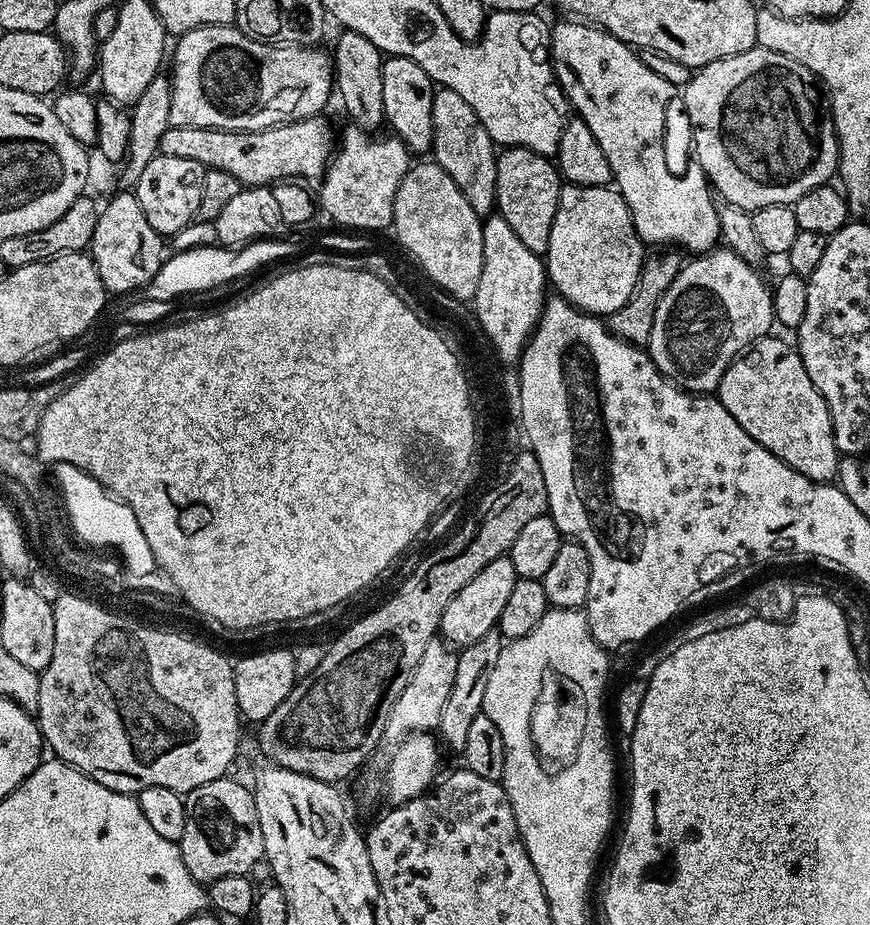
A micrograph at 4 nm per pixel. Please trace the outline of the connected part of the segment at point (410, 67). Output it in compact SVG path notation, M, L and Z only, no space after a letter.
M388 56L382 66L382 106L384 120L391 131L399 136L400 141L413 153L428 152L432 146L432 97L434 85L432 80L414 62L405 56Z

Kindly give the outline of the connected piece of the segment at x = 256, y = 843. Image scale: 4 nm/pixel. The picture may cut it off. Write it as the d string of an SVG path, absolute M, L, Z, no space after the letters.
M221 778L214 782L206 782L206 786L198 786L192 792L187 793L188 817L186 818L186 834L178 841L180 853L186 862L186 870L195 880L211 882L227 876L243 876L251 873L251 868L256 863L265 859L264 839L262 838L262 826L258 822L258 810L256 809L256 797L253 789L244 784L239 784L233 778Z

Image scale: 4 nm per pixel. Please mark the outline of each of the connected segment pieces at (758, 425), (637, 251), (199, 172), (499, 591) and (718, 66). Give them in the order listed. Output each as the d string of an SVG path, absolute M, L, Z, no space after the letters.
M776 334L757 340L722 374L718 399L754 442L770 450L786 466L811 480L837 479L842 453L834 442L830 410L814 382L810 382L810 374L806 374L806 366L793 345L791 348Z
M565 183L560 189L560 197L558 198L558 210L554 214L554 222L550 226L550 242L546 253L546 275L550 281L551 287L557 288L559 295L567 300L574 308L587 312L590 316L598 316L607 318L616 311L626 306L632 295L635 294L636 284L639 282L640 272L643 270L644 259L646 257L646 245L643 240L636 234L636 227L632 221L630 210L626 206L624 197L619 191L612 186L582 186L581 184Z
M157 154L150 162L146 162L142 174L135 177L134 191L138 198L138 206L142 206L142 214L146 214L146 222L150 222L150 226L154 226L154 230L160 233L161 237L171 238L175 232L182 230L182 226L197 219L200 203L204 198L205 175L204 165L194 162L190 158L170 158Z
M511 555L499 556L494 558L494 562L490 562L490 566L482 566L482 570L478 570L478 574L474 574L474 578L470 578L470 582L466 582L466 586L462 586L458 594L454 594L446 610L442 610L439 635L457 649L478 642L478 638L482 638L499 625L500 615L511 592L514 591L517 579Z
M757 46L742 54L734 54L721 60L715 60L706 67L699 69L692 79L683 85L682 100L683 96L684 112L688 115L689 126L692 127L692 148L696 151L696 160L700 163L701 170L705 172L701 173L718 193L718 196L718 191L720 191L721 197L719 196L719 199L725 205L732 205L745 210L755 210L775 204L795 205L796 200L802 198L802 194L814 190L819 184L829 183L837 175L840 163L840 144L836 140L836 127L832 121L831 111L826 107L826 92L818 83L817 76L806 66L802 66L802 62L794 62L794 58L786 58L786 54Z

